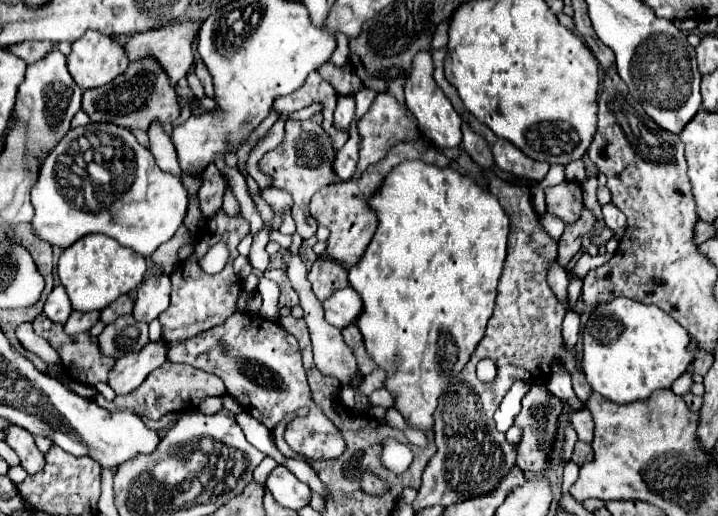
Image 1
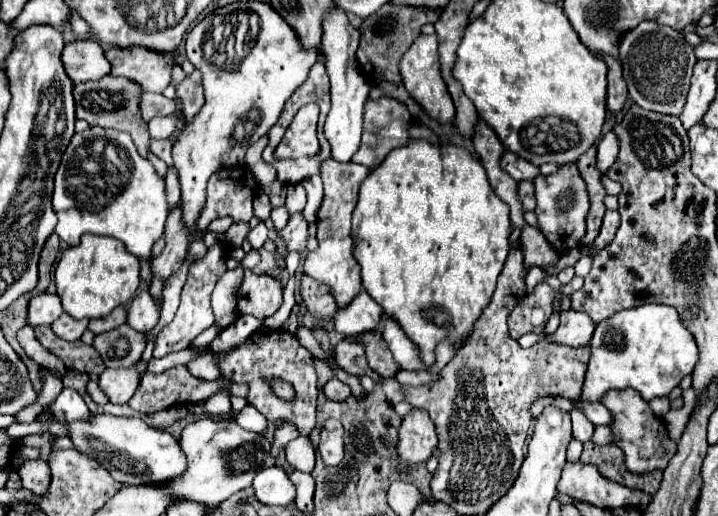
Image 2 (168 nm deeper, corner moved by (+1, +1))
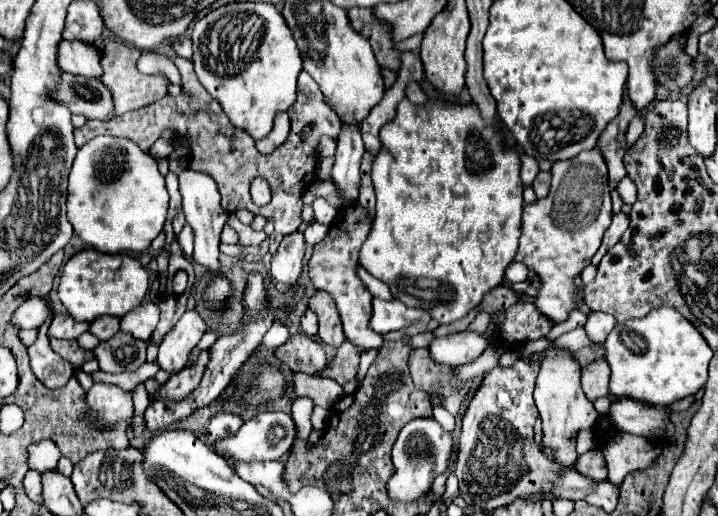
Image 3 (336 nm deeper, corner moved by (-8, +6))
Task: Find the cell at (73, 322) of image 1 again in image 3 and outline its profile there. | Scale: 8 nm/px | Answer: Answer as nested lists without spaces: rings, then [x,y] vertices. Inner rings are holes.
[[[60,313],[60,315],[54,315],[48,335],[58,339],[78,339],[84,331],[88,331],[88,327],[90,323],[78,323],[68,313]]]

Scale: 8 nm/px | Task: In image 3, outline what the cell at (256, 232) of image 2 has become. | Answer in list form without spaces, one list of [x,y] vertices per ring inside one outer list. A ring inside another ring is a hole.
[[[230,213],[228,225],[232,225],[232,227],[236,229],[236,233],[238,233],[238,237],[240,237],[240,241],[238,241],[240,245],[260,245],[264,239],[268,239],[268,235],[266,235],[264,231],[254,231],[254,229],[250,229],[248,225],[240,223],[234,213]]]

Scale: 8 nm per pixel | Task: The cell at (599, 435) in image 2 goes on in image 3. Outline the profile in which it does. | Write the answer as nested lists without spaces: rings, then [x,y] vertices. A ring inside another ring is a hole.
[[[614,433],[606,439],[602,453],[608,465],[608,481],[614,487],[622,485],[622,479],[638,469],[650,467],[660,453],[660,445],[648,439],[640,439],[638,435]]]

